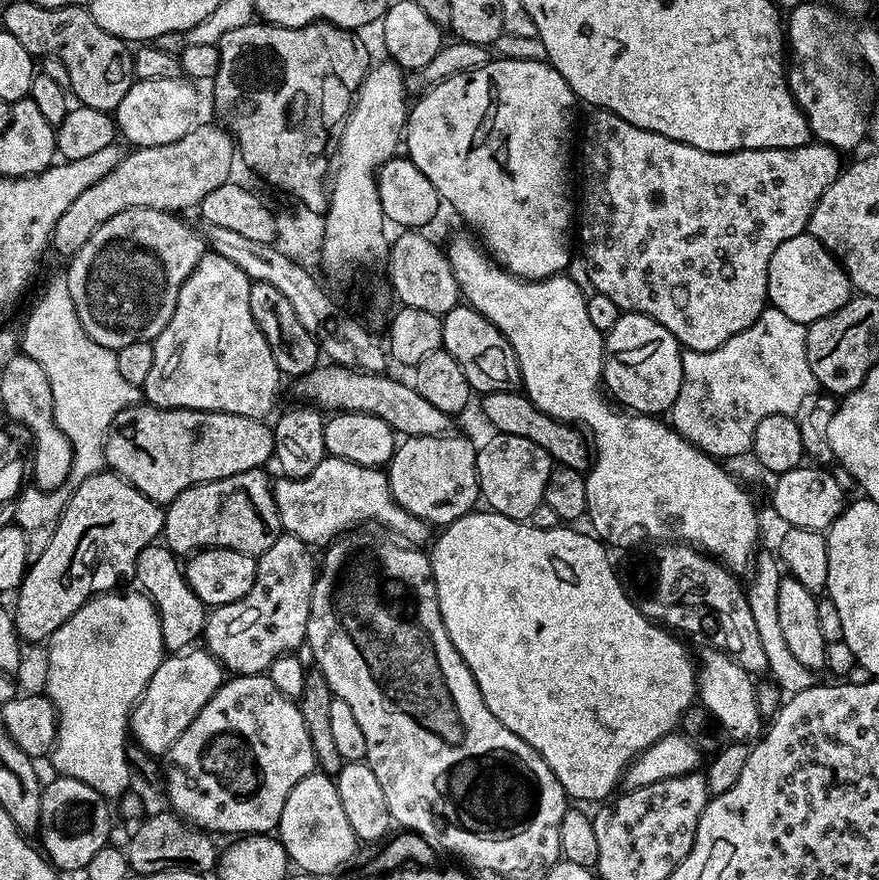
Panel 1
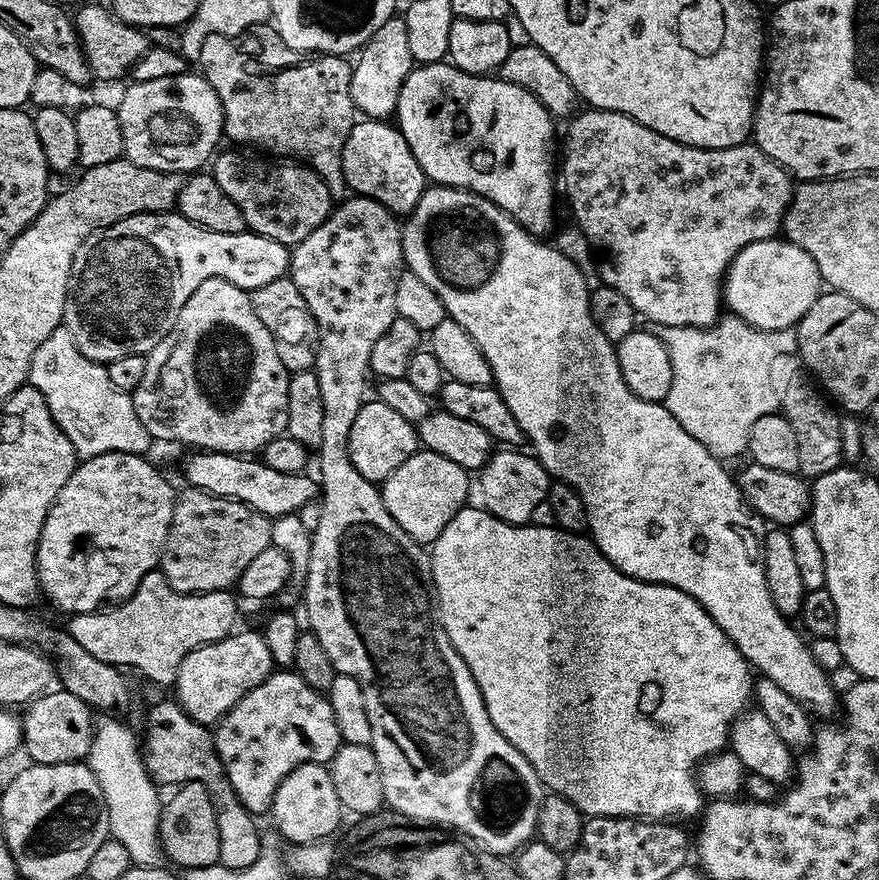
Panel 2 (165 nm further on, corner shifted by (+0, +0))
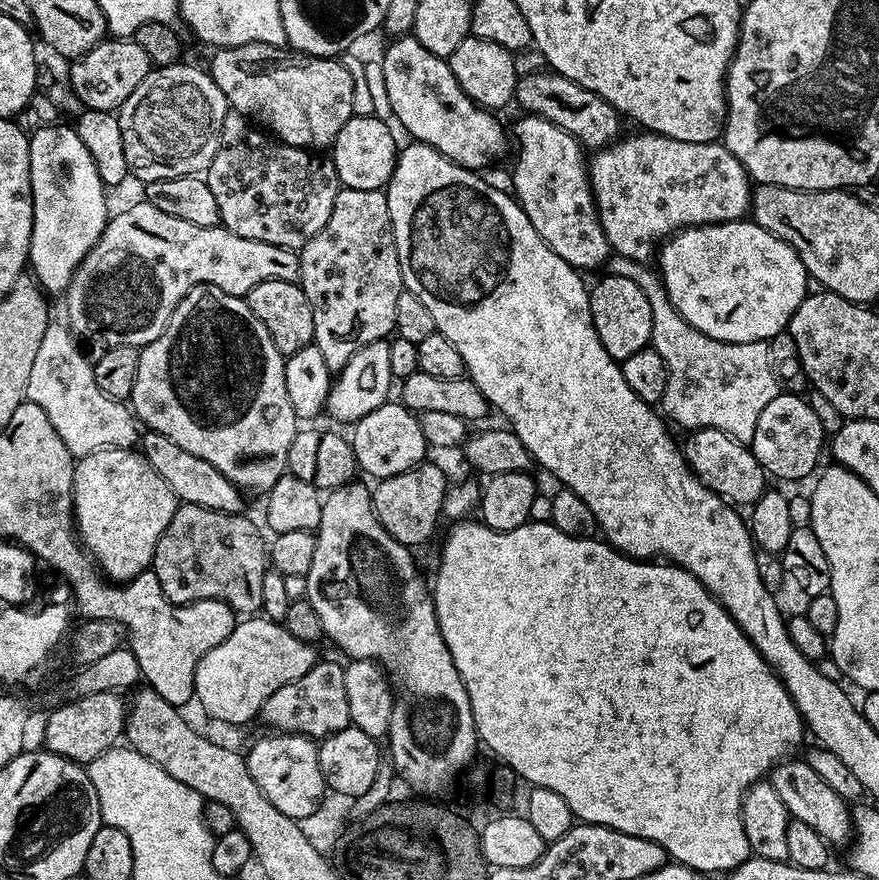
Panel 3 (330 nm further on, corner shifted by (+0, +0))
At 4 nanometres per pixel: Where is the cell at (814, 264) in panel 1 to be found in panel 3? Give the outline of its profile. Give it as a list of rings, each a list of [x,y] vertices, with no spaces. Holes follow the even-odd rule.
[[[748,218],[681,228],[659,245],[658,256],[659,252],[658,279],[666,290],[668,301],[686,322],[690,322],[690,326],[694,326],[694,330],[702,330],[702,334],[722,342],[769,341],[787,329],[794,310],[798,310],[810,292],[810,277],[802,258],[798,258],[785,240]]]

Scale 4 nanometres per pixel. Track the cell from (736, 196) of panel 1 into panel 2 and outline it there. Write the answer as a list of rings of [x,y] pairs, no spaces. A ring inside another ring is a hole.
[[[588,108],[581,111],[579,114],[573,115],[571,119],[567,121],[568,133],[562,136],[562,156],[564,152],[564,184],[562,180],[562,192],[568,195],[568,200],[572,203],[572,216],[576,219],[578,227],[584,231],[584,236],[588,239],[590,247],[596,251],[596,264],[600,267],[600,276],[607,287],[618,290],[618,294],[622,294],[626,298],[626,302],[630,302],[630,306],[634,306],[637,317],[649,320],[652,326],[661,324],[662,326],[694,326],[695,328],[708,328],[712,324],[715,324],[722,315],[722,293],[724,291],[724,276],[728,272],[728,267],[734,262],[734,258],[745,248],[750,246],[750,242],[758,242],[759,240],[771,240],[781,231],[784,215],[788,209],[788,203],[792,200],[792,193],[794,191],[793,177],[781,166],[778,162],[774,162],[768,155],[762,151],[761,148],[757,148],[755,143],[745,142],[734,146],[733,148],[695,148],[694,146],[686,146],[682,142],[674,142],[674,138],[666,138],[662,134],[658,134],[654,130],[650,130],[650,126],[642,126],[642,122],[634,122],[634,118],[630,118],[626,114],[618,114],[617,112],[611,112],[610,110],[602,110],[601,108]]]

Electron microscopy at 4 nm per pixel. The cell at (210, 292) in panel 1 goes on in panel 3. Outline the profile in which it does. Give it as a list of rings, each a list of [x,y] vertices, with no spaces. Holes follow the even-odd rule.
[[[199,284],[188,291],[178,302],[174,314],[166,322],[166,330],[154,342],[150,342],[146,347],[140,349],[138,358],[138,378],[134,378],[134,390],[130,397],[130,407],[139,423],[145,429],[166,434],[170,442],[182,446],[190,454],[194,454],[205,465],[217,468],[226,479],[232,484],[237,484],[240,488],[261,488],[267,490],[278,482],[278,478],[285,475],[288,467],[288,455],[290,446],[294,442],[298,431],[298,421],[294,414],[294,406],[290,406],[290,398],[286,398],[286,374],[284,373],[285,357],[281,356],[279,350],[270,342],[270,334],[266,334],[266,326],[254,318],[254,310],[250,310],[247,299],[226,294],[213,284]]]

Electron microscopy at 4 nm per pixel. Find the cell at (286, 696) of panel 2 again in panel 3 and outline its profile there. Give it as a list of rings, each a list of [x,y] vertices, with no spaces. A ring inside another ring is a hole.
[[[321,659],[308,673],[286,686],[274,690],[266,698],[262,709],[263,719],[268,719],[269,729],[278,732],[299,732],[301,736],[323,738],[349,727],[350,706],[346,702],[344,664]]]

